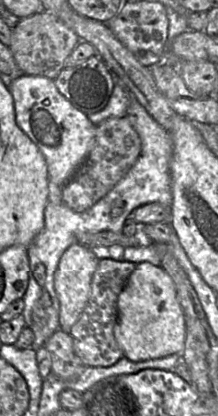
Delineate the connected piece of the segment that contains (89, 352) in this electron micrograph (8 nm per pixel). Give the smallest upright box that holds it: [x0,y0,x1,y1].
[69,259,136,367]

